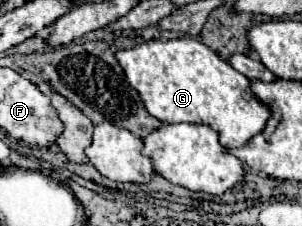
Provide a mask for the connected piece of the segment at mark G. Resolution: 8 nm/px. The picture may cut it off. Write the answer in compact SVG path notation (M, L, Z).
M195 39L147 41L117 53L127 81L139 91L147 111L163 123L203 123L219 133L225 147L243 147L271 119L271 109L255 97L251 81Z

